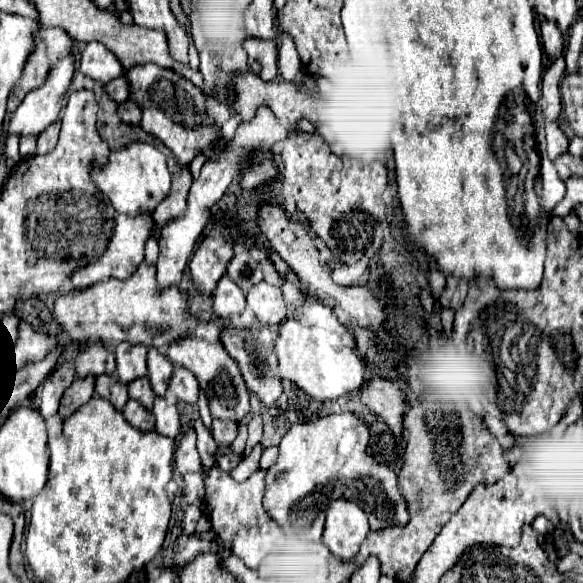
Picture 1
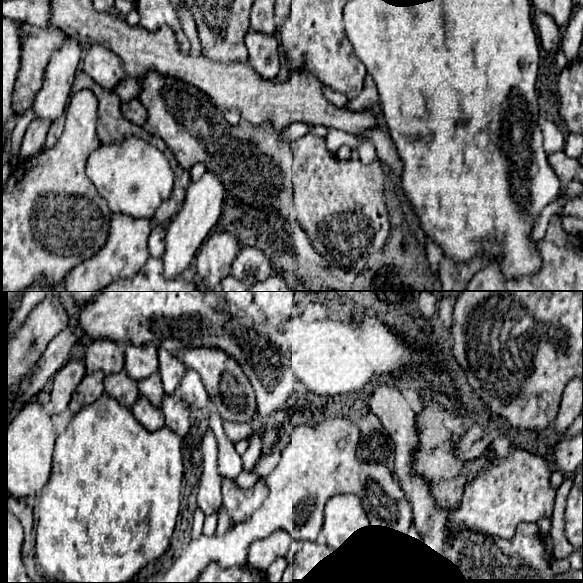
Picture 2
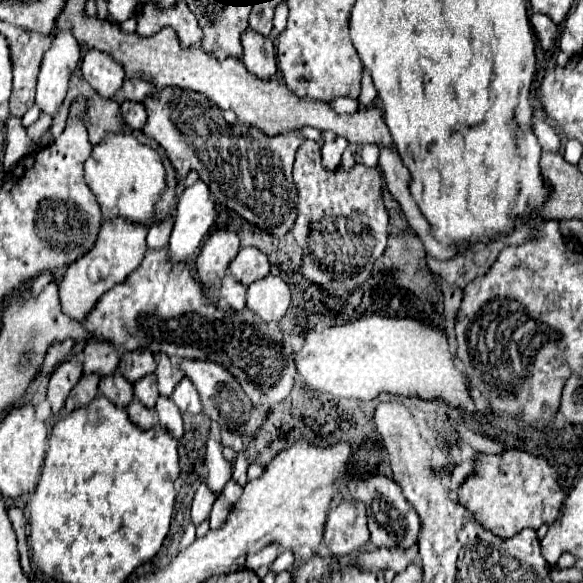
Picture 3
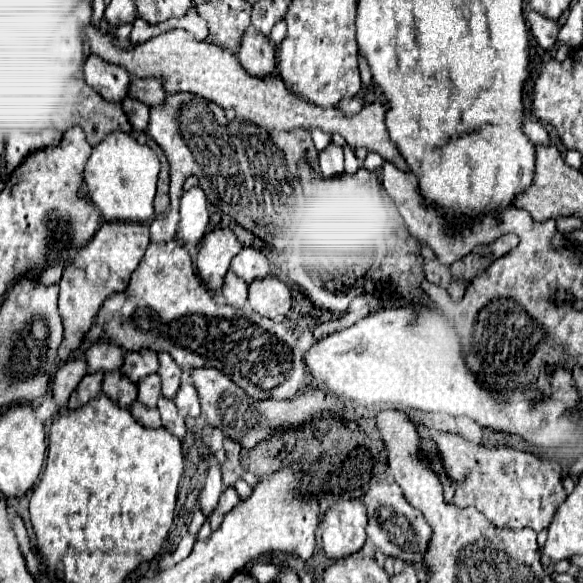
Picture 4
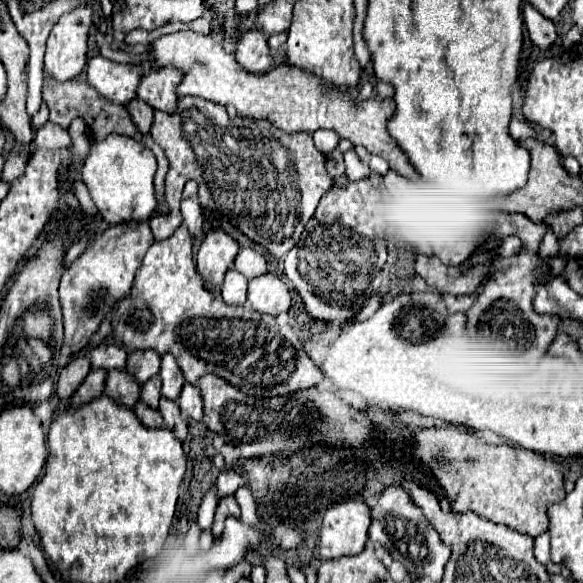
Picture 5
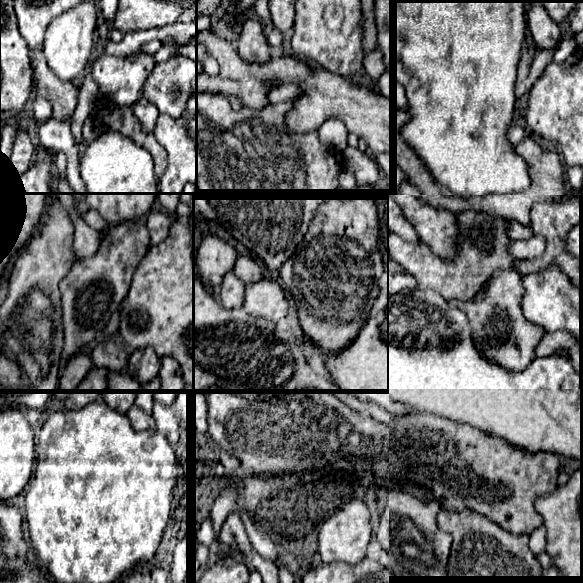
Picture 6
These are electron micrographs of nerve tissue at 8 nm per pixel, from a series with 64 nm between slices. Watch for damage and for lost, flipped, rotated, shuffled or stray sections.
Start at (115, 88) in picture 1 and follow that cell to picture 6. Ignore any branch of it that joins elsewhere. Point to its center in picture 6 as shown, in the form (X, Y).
(169, 85)

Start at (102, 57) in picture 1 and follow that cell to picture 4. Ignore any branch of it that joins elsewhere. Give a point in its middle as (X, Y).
(109, 80)

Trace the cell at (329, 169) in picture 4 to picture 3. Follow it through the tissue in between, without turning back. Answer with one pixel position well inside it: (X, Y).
(332, 153)

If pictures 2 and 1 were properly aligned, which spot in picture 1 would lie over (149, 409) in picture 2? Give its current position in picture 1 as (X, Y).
(142, 411)

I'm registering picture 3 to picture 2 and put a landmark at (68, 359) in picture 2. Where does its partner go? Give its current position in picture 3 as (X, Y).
(61, 361)

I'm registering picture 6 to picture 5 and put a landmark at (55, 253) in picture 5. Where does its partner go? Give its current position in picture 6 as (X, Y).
(53, 253)

